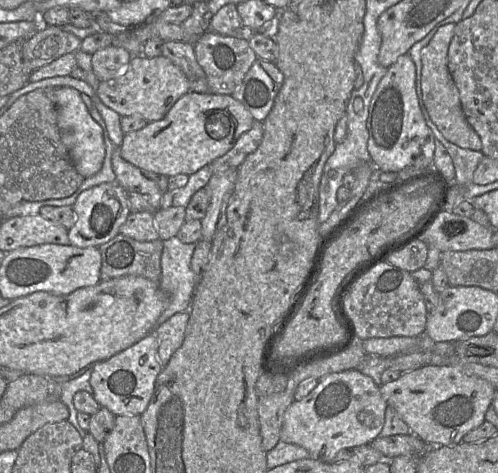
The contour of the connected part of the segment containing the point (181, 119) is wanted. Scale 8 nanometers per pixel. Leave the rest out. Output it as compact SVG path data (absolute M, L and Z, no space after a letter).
M188 92L162 119L124 134L119 151L124 160L141 170L168 177L191 175L229 151L254 121L246 107L232 95Z

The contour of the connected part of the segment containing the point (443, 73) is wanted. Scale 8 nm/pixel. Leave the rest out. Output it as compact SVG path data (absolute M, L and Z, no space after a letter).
M450 23L442 26L429 44L421 50L423 101L432 121L448 141L464 149L481 151L481 139L465 117L459 90L448 69L448 49L454 35L455 25Z

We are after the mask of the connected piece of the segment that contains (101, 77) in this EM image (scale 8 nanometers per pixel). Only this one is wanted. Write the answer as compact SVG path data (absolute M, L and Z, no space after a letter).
M111 44L91 55L93 73L100 82L110 81L126 68L132 57L124 48Z

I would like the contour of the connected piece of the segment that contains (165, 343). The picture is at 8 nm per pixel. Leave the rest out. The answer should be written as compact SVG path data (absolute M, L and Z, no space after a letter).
M189 311L176 313L151 332L154 333L159 342L158 360L162 365L162 369L167 365L172 355L181 347L189 317Z

